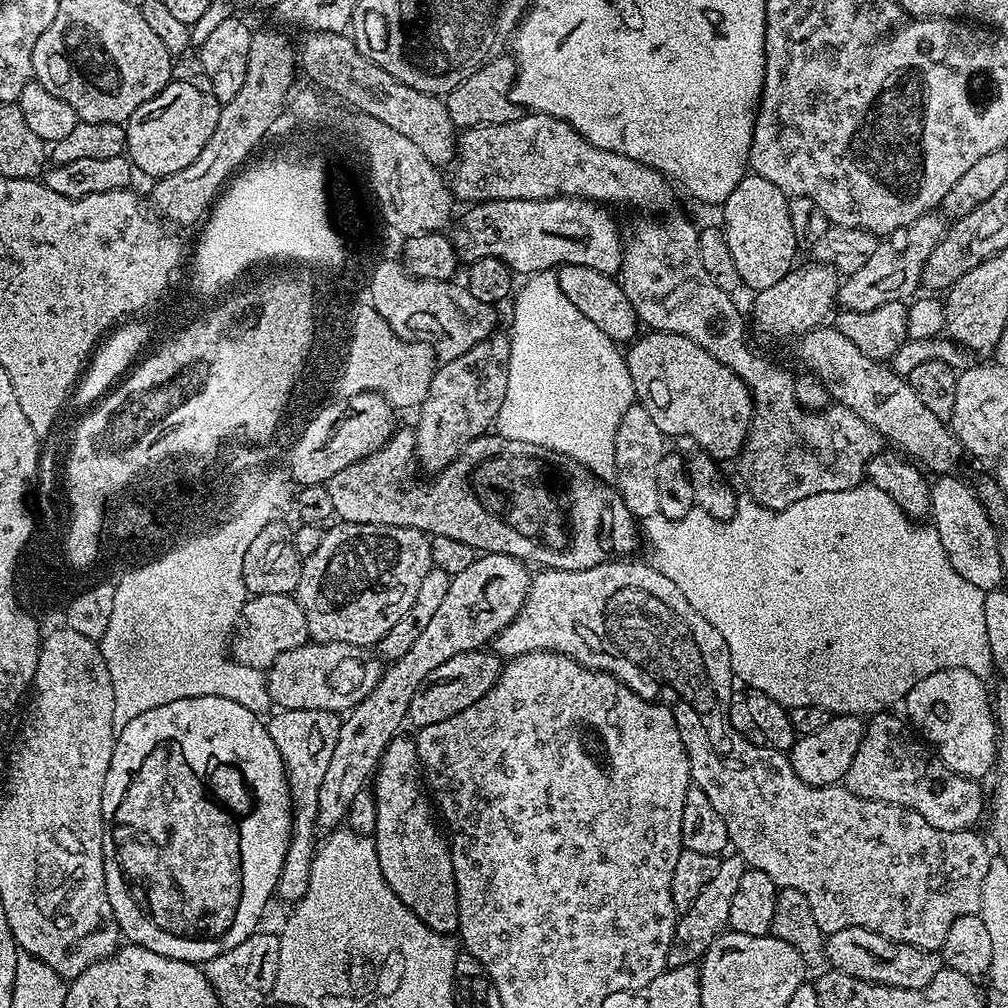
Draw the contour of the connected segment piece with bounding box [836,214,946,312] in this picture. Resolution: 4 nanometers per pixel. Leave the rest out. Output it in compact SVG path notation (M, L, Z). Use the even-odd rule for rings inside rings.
M929 214L920 217L915 224L907 229L908 245L905 246L904 252L895 252L890 245L886 244L888 242L880 242L874 254L870 255L870 258L859 267L856 273L850 273L843 277L841 286L836 291L839 307L846 312L850 310L874 310L877 306L886 306L886 302L907 301L909 298L915 297L917 295L916 286L918 288L922 282L920 275L926 266L926 258L930 258L930 250L934 250L934 246L938 246L938 242L944 237L945 231L945 217L940 214Z

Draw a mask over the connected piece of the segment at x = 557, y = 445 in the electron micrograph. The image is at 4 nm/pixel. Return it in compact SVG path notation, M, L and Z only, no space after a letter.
M555 271L537 272L529 275L524 286L517 289L512 303L512 326L508 330L508 337L511 342L511 354L507 364L506 393L502 400L502 407L499 414L496 415L494 425L497 435L510 438L512 441L530 442L531 445L542 446L549 452L567 458L569 461L576 461L583 469L589 471L592 475L602 482L610 482L615 479L616 463L614 462L614 438L617 434L618 423L621 421L622 414L626 412L630 405L634 403L628 397L628 387L632 384L628 362L623 351L617 349L617 343L610 339L608 335L603 334L590 318L579 313L570 298L566 296L558 286Z

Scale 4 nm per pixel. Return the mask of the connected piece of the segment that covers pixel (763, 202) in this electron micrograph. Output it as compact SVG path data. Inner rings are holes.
M755 174L745 175L743 180L734 186L730 198L722 205L724 237L730 246L730 254L738 265L740 283L745 289L752 288L753 293L774 286L794 267L792 260L798 253L794 238L794 226L790 226L789 197L774 182Z

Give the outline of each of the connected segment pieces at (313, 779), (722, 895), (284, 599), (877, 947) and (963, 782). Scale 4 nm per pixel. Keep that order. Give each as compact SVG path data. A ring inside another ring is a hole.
M286 708L273 711L267 717L266 727L274 746L278 746L278 754L282 758L284 768L288 771L288 789L292 795L292 841L288 843L286 858L282 862L282 874L276 883L276 896L279 899L297 902L306 894L312 860L316 857L318 849L316 840L318 792L322 787L322 778L326 778L330 757L334 755L341 723L341 717L337 713L326 710Z
M739 853L725 855L719 864L719 870L714 878L702 888L702 893L690 906L690 910L681 913L677 919L675 936L672 939L670 954L667 955L669 968L677 968L682 965L696 964L703 959L703 956L710 946L717 940L721 933L727 931L731 899L738 890L739 881L742 879L748 867Z
M262 594L245 600L230 641L230 656L242 666L266 670L282 654L309 643L302 608L292 594Z
M850 926L846 930L827 933L824 944L827 963L835 971L850 974L850 978L858 978L871 984L885 984L891 988L927 990L942 967L939 951L927 952L918 946L899 944L862 926Z
M890 712L875 713L867 721L864 741L858 746L858 754L854 754L854 762L850 762L850 770L844 775L843 787L858 794L858 798L914 810L922 814L930 826L938 826L938 830L963 832L975 829L980 815L986 812L986 792L984 796L981 785L954 774L954 770L947 768L917 739L903 719L900 721Z

